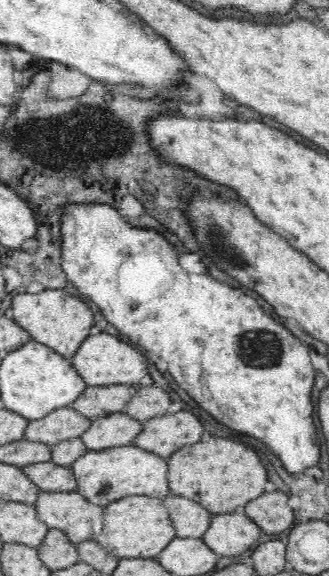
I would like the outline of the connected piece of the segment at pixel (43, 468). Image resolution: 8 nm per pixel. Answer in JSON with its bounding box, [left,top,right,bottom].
[21,461,78,493]

